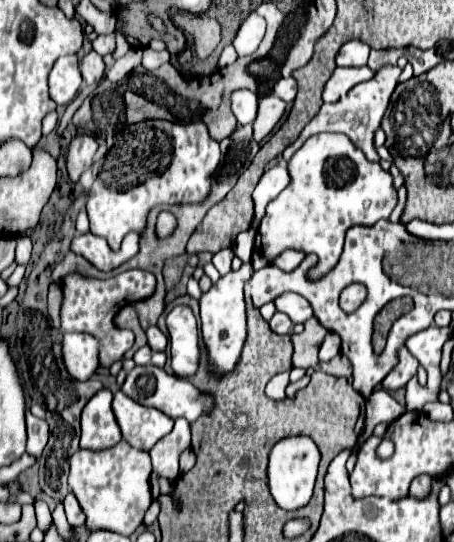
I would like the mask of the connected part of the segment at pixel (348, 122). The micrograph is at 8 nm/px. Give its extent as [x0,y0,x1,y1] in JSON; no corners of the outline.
[283,67,401,161]

